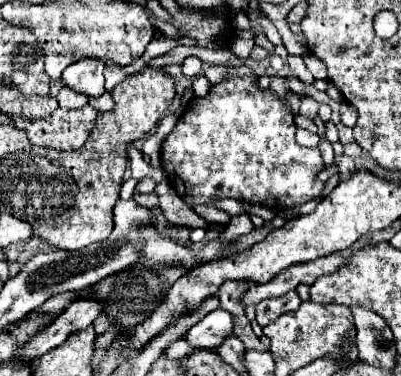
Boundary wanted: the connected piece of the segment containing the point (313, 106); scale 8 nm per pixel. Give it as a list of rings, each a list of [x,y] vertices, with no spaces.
[[[302,97],[300,99],[302,105],[300,105],[300,115],[308,117],[308,119],[314,119],[318,115],[318,103],[312,99],[312,97]]]

